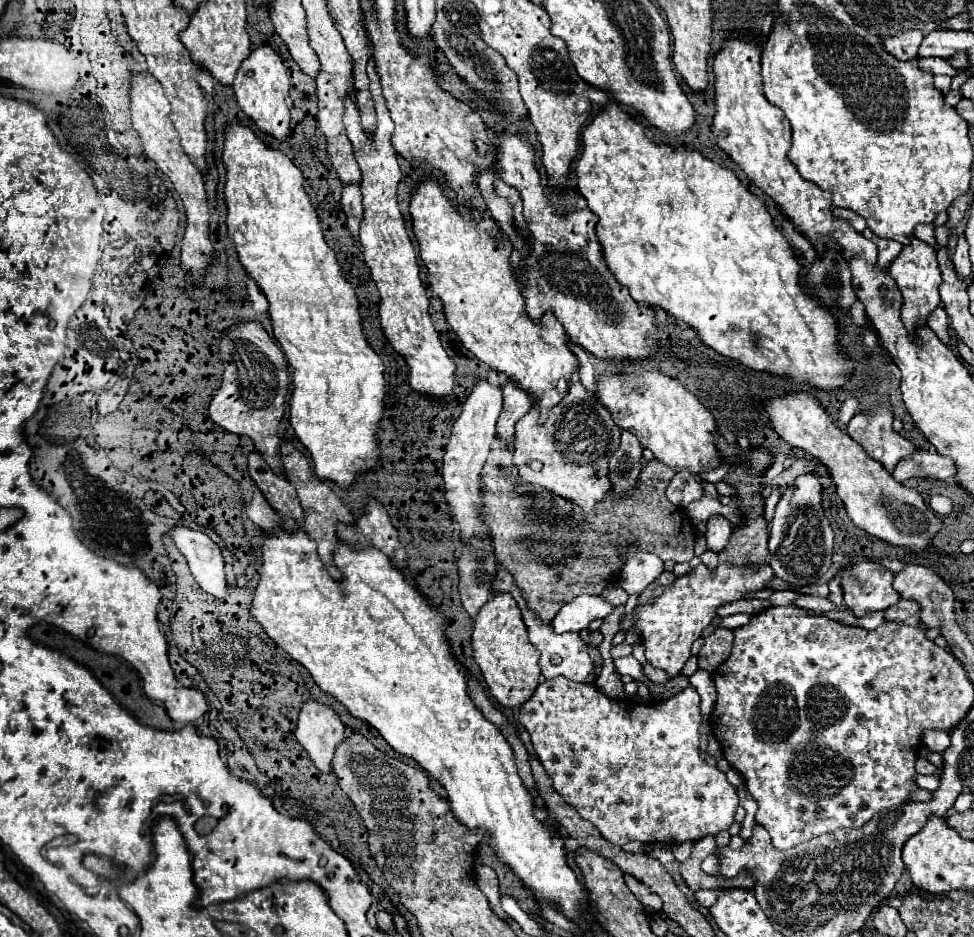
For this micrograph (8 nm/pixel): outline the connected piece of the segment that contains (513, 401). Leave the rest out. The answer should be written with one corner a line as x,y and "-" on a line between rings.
510,383
504,385
502,395
504,395
504,409
496,423
496,435
498,439
502,439
506,449
514,449
514,439
516,439
514,425
518,423
520,417
524,417
530,411
532,403
526,391
518,391
518,387
510,387

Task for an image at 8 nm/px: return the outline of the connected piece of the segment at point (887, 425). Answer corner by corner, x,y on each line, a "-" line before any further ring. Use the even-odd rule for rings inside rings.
882,399
872,413
858,413
848,423
848,435
862,445
868,457
880,461
886,471
894,471
896,465
908,459
916,447
892,431
890,401

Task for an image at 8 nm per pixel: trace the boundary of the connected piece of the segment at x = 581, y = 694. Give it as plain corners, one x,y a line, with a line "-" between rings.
554,677
538,685
532,699
522,705
518,721
530,733
534,753
550,775
554,789
614,845
628,841
668,845
698,841
728,829
734,821
736,787
728,783
722,771
708,765
698,751
700,727
706,721
700,715
700,697
692,685
656,705
630,705
610,699
596,687
586,687
586,683

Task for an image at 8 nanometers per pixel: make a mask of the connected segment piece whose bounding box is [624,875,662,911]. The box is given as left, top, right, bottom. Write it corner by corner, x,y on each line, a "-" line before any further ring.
624,875
624,881
626,881
626,885
630,887
630,891
636,895
636,899
644,905
644,907
650,907
650,909
654,909
654,911
662,911
662,901
658,899
658,895
654,895
652,891
650,891
650,887
646,887
646,885
642,885
638,879
634,879
632,875

